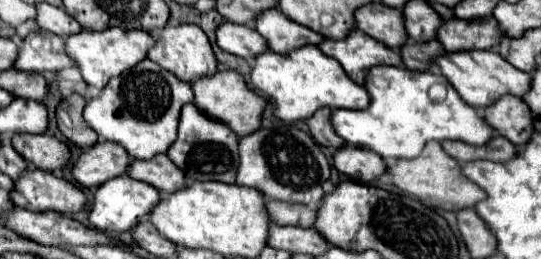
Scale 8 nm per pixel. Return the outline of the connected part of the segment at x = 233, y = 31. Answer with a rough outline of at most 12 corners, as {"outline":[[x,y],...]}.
{"outline":[[224,22],[218,46],[244,60],[266,52],[258,30]]}

